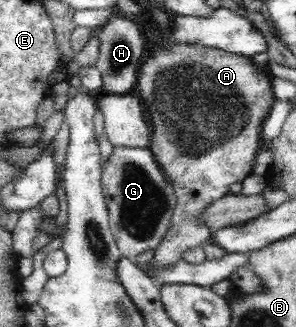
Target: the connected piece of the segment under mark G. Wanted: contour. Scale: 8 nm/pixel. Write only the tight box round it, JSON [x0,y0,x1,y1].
[100,146,177,262]

